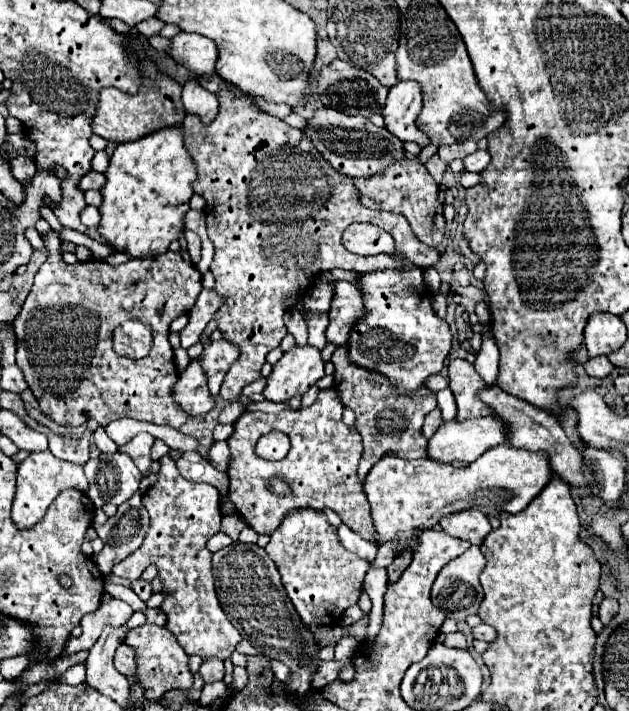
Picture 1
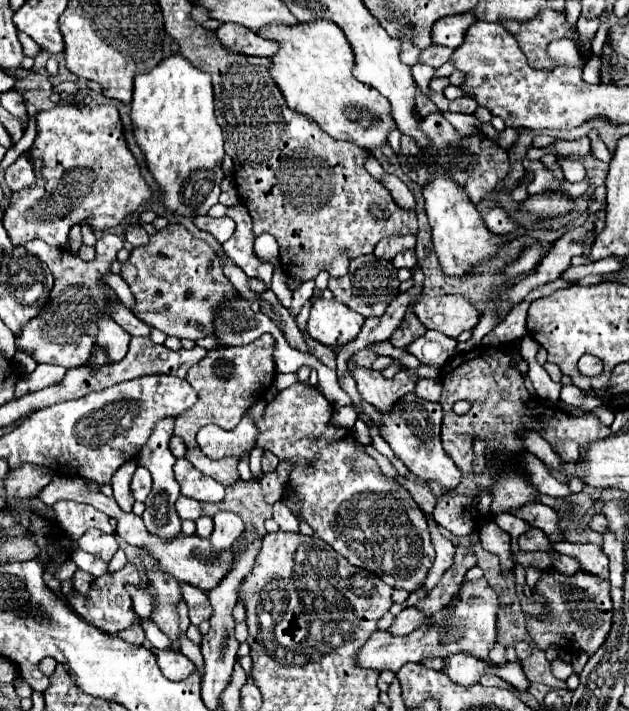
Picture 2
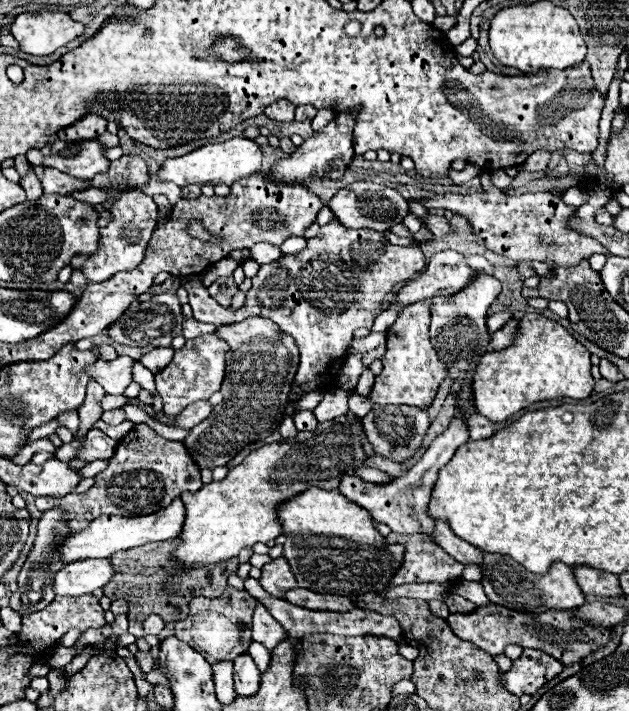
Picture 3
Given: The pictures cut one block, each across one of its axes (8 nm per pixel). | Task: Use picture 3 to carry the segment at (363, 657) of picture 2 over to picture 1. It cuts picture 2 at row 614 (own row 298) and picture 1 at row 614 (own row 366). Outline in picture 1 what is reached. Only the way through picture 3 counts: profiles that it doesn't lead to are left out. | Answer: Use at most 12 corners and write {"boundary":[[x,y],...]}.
{"boundary":[[470,546],[432,586],[432,602],[454,620],[476,614],[486,558]]}

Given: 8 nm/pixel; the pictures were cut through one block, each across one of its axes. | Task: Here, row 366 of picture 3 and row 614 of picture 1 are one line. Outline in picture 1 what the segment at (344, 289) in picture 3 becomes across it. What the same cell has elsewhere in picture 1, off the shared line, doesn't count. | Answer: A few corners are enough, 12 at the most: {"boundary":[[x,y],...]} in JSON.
{"boundary":[[296,508],[266,554],[304,624],[336,626],[368,560]]}

